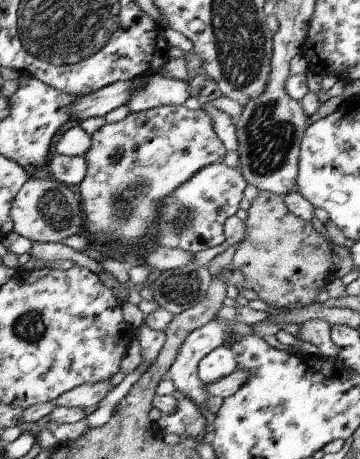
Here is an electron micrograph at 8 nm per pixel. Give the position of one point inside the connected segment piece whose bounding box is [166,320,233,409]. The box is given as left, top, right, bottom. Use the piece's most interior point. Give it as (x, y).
(182, 370)

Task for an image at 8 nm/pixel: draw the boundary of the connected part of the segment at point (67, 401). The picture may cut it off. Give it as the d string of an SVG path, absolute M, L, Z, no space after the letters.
M109 380L95 384L82 384L60 394L53 401L59 407L89 408L89 406L95 406L100 400L103 400L112 388Z

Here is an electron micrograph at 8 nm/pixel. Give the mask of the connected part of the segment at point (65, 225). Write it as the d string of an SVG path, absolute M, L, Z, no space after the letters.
M28 178L13 197L9 218L15 234L32 243L59 243L67 236L82 233L82 210L75 189L55 179Z

